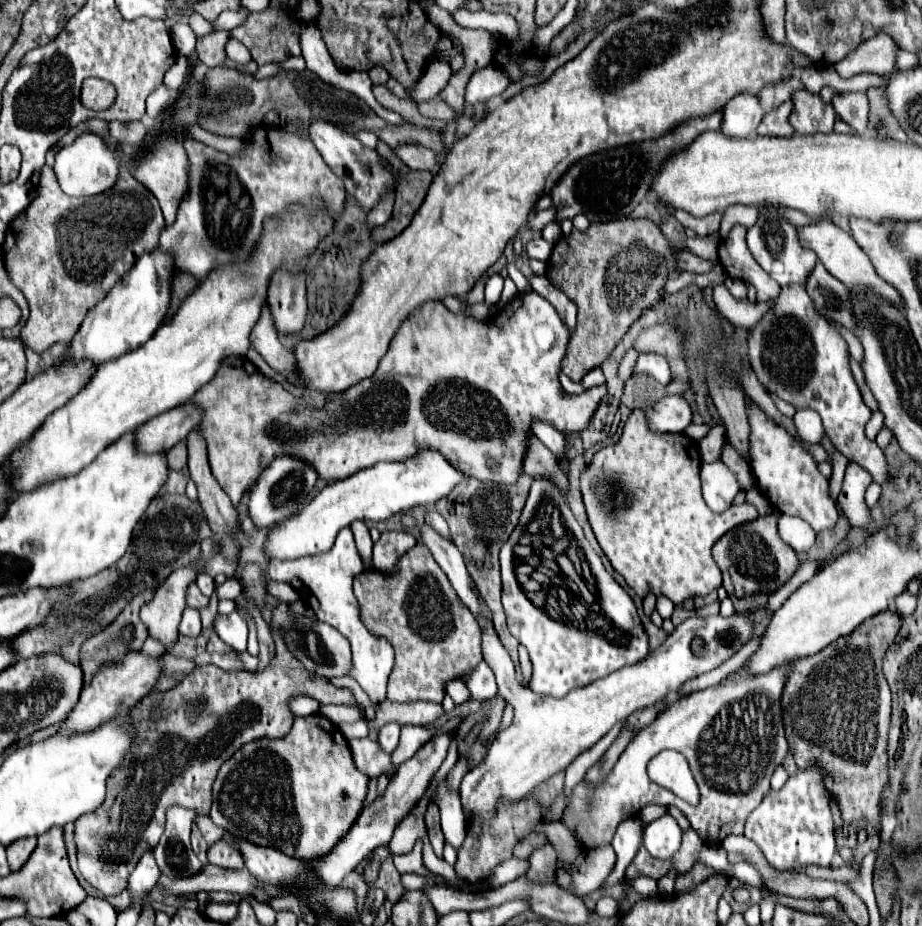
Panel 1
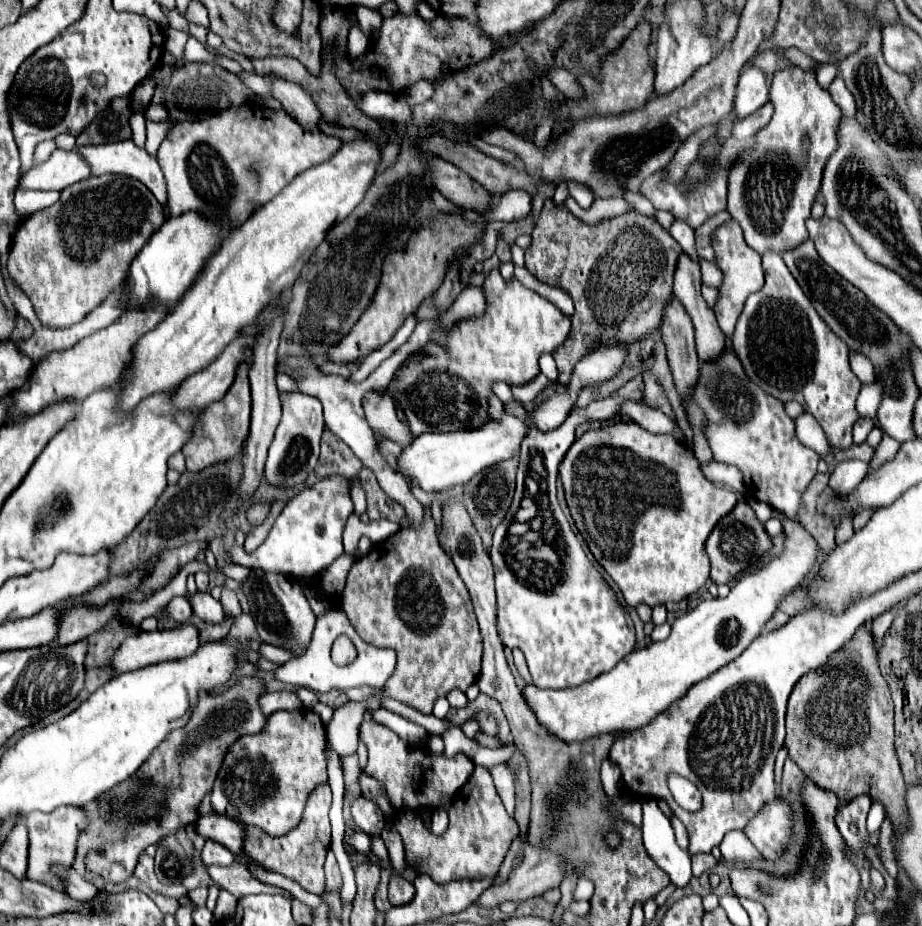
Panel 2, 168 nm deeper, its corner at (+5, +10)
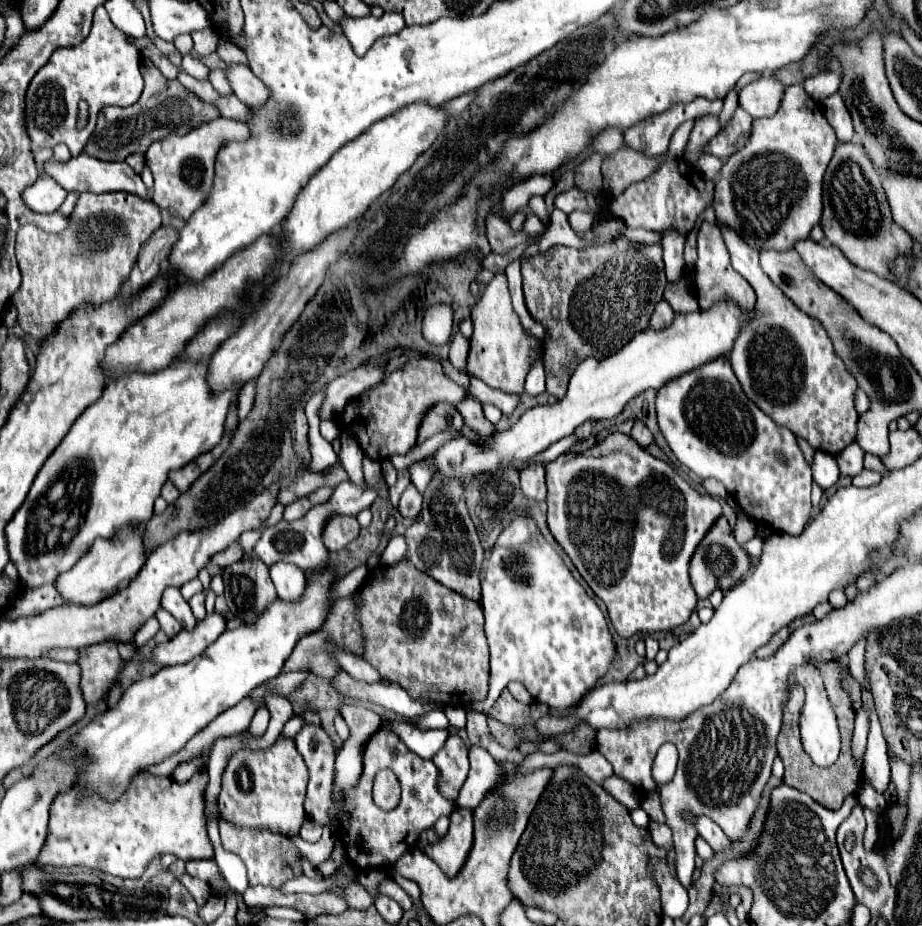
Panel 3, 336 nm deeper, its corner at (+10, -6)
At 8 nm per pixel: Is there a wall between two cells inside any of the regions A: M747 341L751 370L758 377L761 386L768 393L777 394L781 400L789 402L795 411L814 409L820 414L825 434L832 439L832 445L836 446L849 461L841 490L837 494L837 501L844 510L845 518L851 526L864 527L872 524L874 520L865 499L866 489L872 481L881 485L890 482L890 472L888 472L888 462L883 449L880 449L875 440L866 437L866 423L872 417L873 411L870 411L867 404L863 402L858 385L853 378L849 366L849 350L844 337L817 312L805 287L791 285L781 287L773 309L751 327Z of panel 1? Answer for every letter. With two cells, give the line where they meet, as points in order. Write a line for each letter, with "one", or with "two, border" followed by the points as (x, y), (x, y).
A: two, border (849, 461), (852, 460), (859, 463), (873, 480)

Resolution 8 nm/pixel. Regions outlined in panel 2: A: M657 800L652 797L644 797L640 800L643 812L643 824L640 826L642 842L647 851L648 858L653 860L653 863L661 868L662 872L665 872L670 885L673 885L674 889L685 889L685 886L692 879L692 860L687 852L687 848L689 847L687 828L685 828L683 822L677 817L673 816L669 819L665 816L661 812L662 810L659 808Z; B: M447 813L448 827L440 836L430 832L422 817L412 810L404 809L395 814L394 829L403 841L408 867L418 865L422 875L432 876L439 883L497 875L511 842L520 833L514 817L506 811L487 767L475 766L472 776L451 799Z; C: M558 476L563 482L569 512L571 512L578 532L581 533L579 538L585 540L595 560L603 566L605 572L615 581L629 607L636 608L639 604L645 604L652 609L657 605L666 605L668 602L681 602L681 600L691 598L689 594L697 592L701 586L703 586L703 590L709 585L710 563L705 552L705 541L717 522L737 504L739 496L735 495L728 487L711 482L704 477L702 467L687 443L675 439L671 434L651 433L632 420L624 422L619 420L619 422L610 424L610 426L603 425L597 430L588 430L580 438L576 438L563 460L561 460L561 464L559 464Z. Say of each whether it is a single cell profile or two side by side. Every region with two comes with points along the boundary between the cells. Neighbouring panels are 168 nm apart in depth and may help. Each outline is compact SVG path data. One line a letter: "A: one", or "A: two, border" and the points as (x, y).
A: two, border (670, 819), (669, 823), (673, 830), (674, 839), (686, 851)
B: one
C: one

